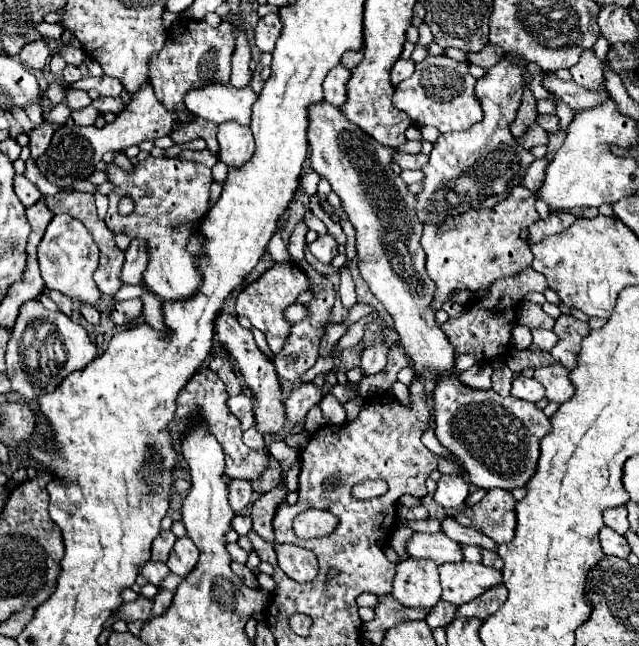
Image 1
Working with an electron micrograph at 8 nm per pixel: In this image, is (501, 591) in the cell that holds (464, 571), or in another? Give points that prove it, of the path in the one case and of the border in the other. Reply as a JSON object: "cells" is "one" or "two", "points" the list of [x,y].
{"cells":"two","points":[[491,588],[494,588],[495,586],[498,586],[499,584],[503,583]]}

